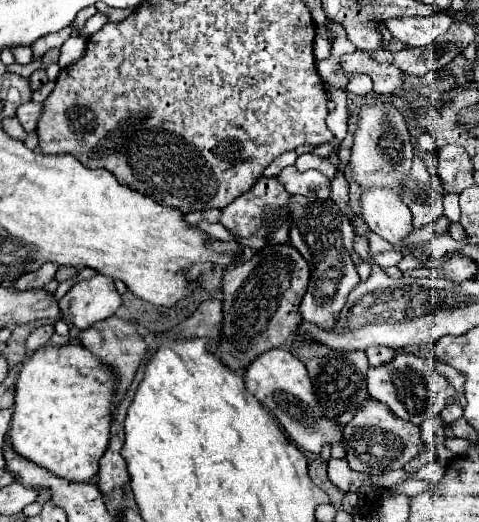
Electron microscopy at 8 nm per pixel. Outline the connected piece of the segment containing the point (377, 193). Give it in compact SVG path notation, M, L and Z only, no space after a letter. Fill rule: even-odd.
M389 188L363 190L361 208L367 226L383 240L387 240L393 246L393 250L409 252L421 264L431 260L431 256L417 248L417 244L405 242L415 228L411 224L411 210L401 202L397 192Z

